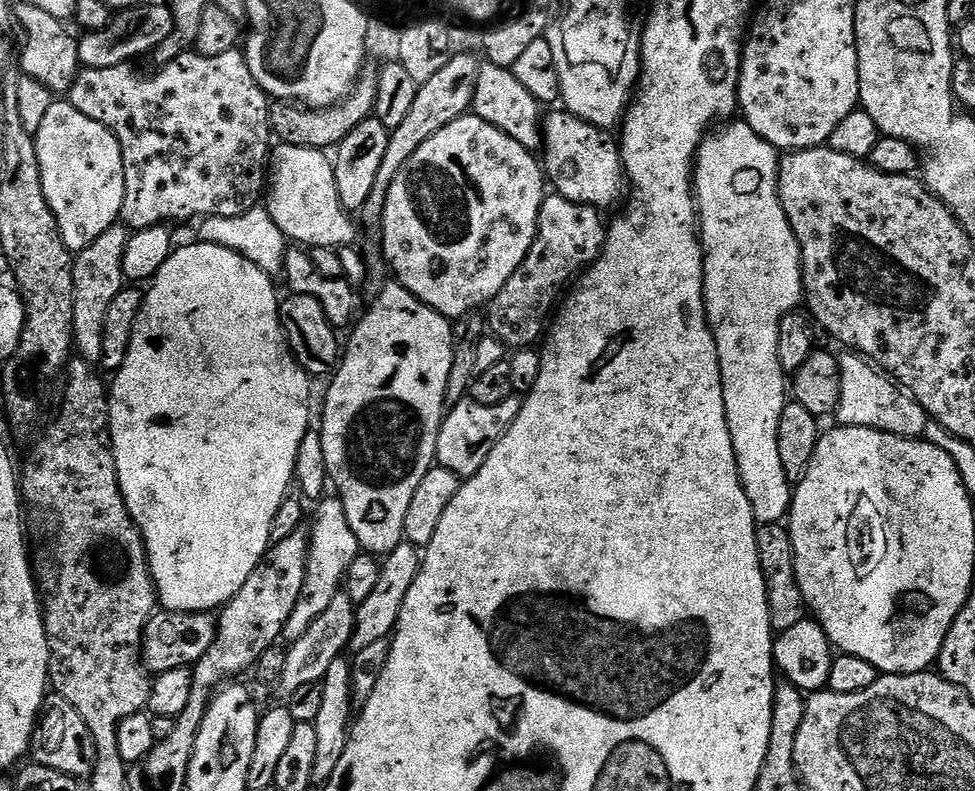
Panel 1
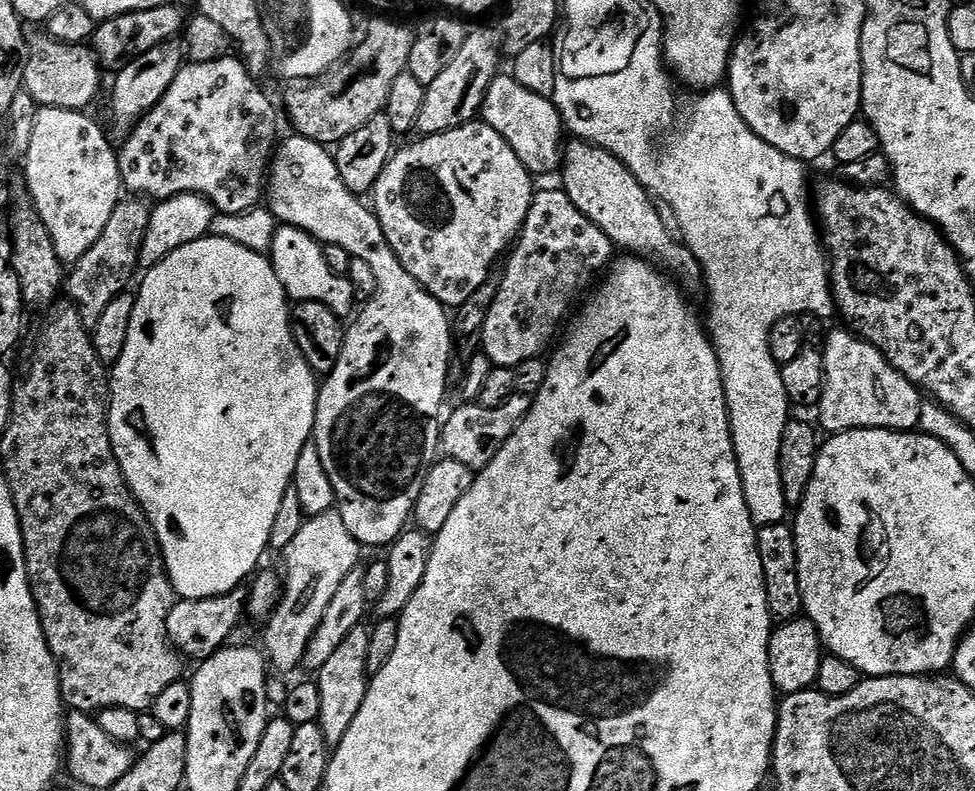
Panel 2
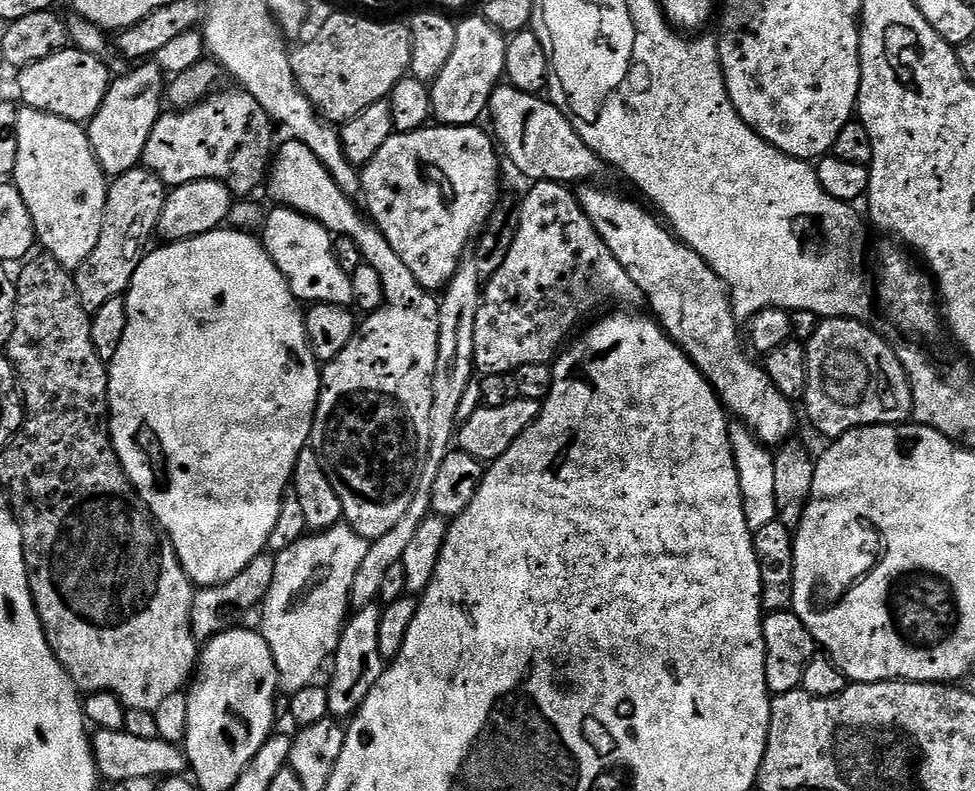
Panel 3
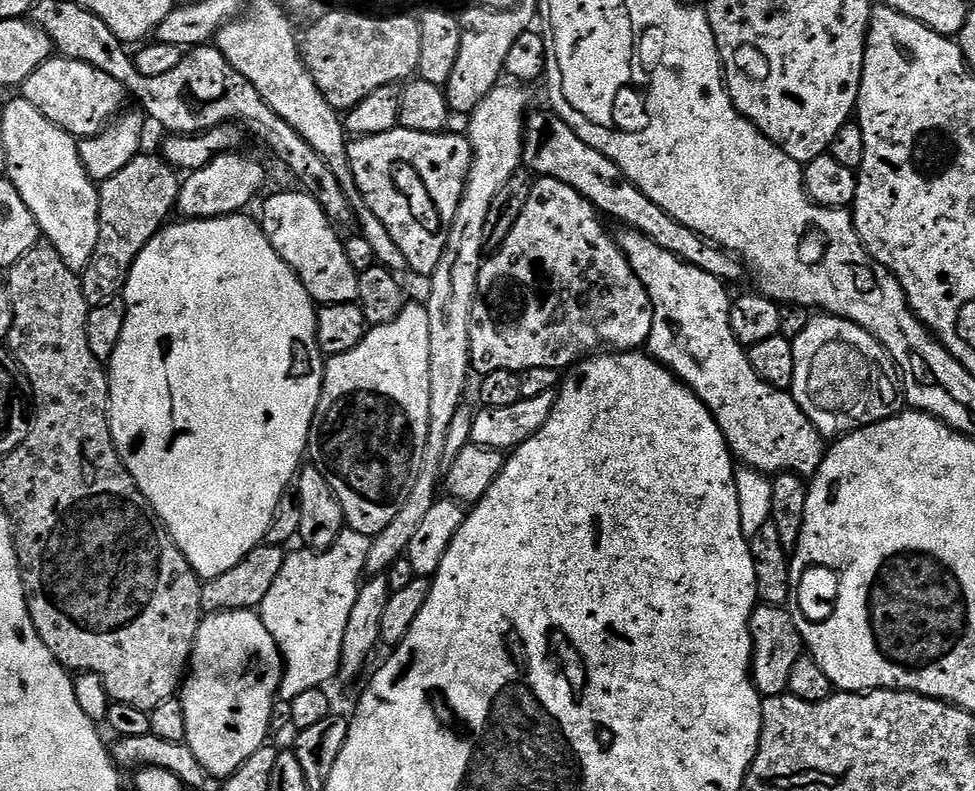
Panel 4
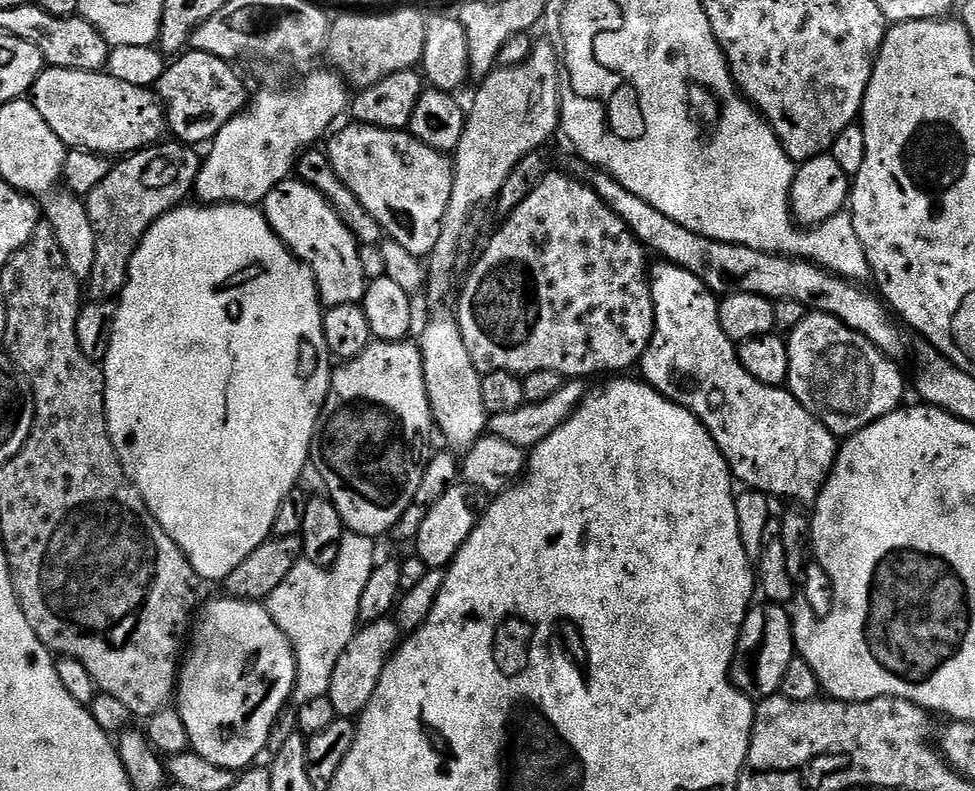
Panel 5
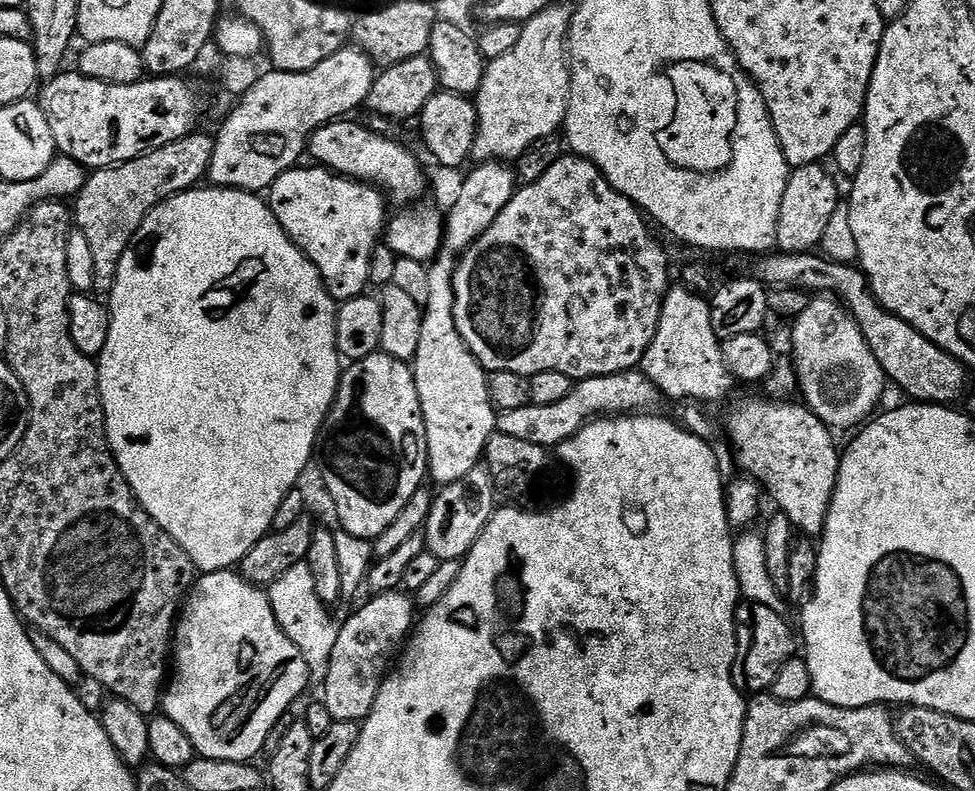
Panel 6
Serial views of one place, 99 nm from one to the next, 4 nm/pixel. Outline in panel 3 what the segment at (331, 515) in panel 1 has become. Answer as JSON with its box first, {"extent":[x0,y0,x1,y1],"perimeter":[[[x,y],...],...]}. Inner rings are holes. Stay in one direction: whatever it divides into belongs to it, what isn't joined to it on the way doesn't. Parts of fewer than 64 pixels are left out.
{"extent":[258,522,369,696],"perimeter":[[[341,522],[325,532],[305,534],[301,540],[294,542],[294,546],[275,553],[274,582],[270,582],[270,590],[259,609],[258,628],[266,646],[270,646],[270,654],[274,654],[274,666],[278,670],[276,682],[283,695],[292,696],[313,684],[316,675],[323,668],[325,671],[326,665],[336,655],[340,631],[350,615],[350,590],[354,586],[354,574],[358,574],[358,566],[362,566],[368,546],[369,541],[363,540],[347,523]]]}

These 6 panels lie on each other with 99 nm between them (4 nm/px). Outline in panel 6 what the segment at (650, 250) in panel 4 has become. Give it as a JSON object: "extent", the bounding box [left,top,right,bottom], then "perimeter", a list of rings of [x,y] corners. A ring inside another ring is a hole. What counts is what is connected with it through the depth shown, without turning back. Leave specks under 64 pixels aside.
{"extent":[639,286,841,538],"perimeter":[[[683,286],[669,287],[668,293],[660,307],[660,321],[654,342],[646,350],[646,354],[640,359],[639,367],[654,382],[654,386],[660,391],[661,397],[672,400],[688,400],[684,402],[699,402],[701,405],[716,404],[724,400],[732,392],[734,381],[730,370],[726,370],[726,362],[722,362],[722,350],[720,340],[714,334],[714,326],[710,322],[711,303],[701,293],[691,292]],[[744,400],[729,414],[728,440],[732,443],[732,456],[744,471],[741,473],[760,485],[767,499],[769,496],[778,511],[790,518],[799,535],[819,538],[824,534],[838,482],[841,449],[836,449],[832,441],[833,429],[803,403],[764,400]]]}

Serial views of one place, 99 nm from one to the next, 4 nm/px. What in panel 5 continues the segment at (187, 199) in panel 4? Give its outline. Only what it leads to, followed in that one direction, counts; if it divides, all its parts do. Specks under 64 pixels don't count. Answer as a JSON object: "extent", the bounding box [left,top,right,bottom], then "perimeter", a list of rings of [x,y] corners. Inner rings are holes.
{"extent":[194,70,350,205],"perimeter":[[[335,70],[312,72],[293,88],[264,88],[249,99],[247,108],[226,122],[222,130],[210,141],[196,179],[194,196],[201,205],[251,204],[259,205],[282,181],[293,175],[296,162],[305,150],[311,149],[315,140],[323,141],[329,135],[328,127],[347,113],[350,108],[350,88],[343,76]]]}

